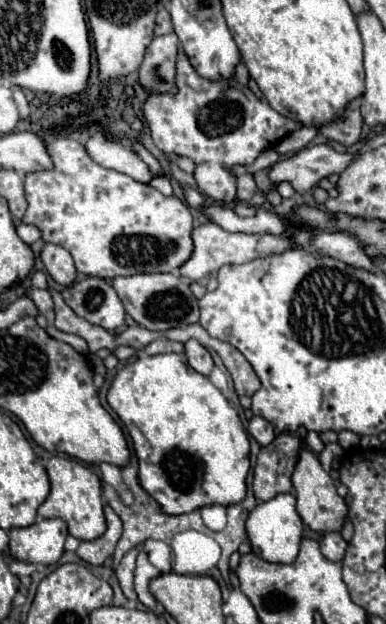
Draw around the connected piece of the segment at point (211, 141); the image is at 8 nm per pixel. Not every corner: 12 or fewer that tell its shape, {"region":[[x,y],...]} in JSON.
{"region":[[184,52],[176,96],[148,96],[154,144],[196,162],[196,184],[236,200],[248,166],[300,124]]}

